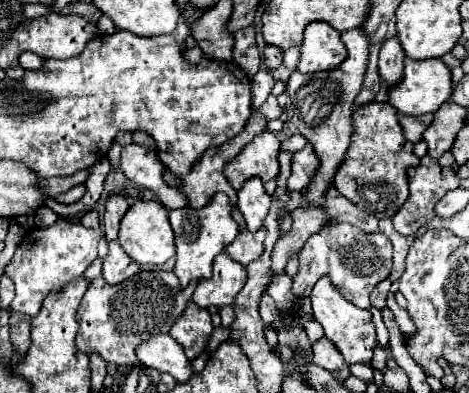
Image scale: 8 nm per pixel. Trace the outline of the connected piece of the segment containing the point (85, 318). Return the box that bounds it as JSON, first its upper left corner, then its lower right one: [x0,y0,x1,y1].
[76,271,196,365]

